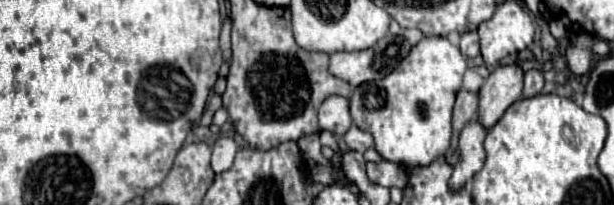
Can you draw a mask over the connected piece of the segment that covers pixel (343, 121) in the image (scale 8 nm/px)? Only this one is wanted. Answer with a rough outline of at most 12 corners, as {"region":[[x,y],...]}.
{"region":[[329,96],[319,106],[319,128],[343,136],[351,128],[349,100]]}

